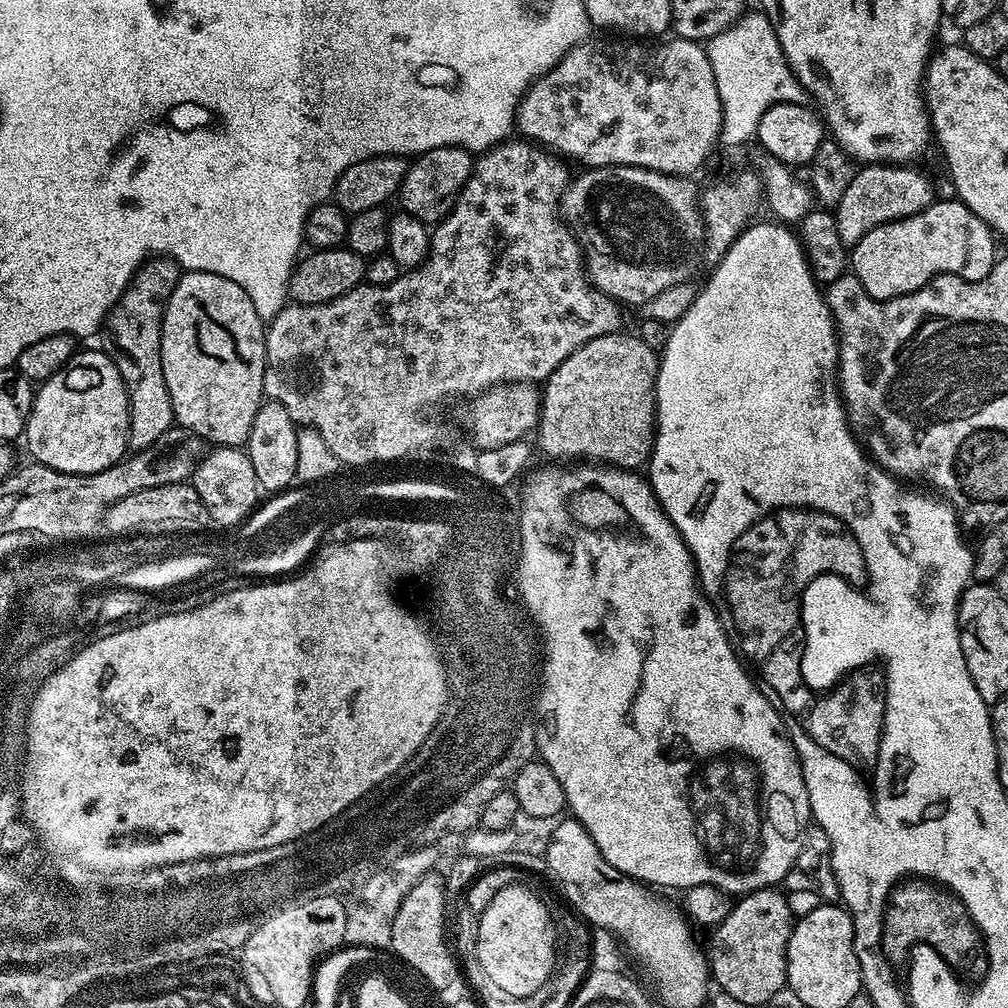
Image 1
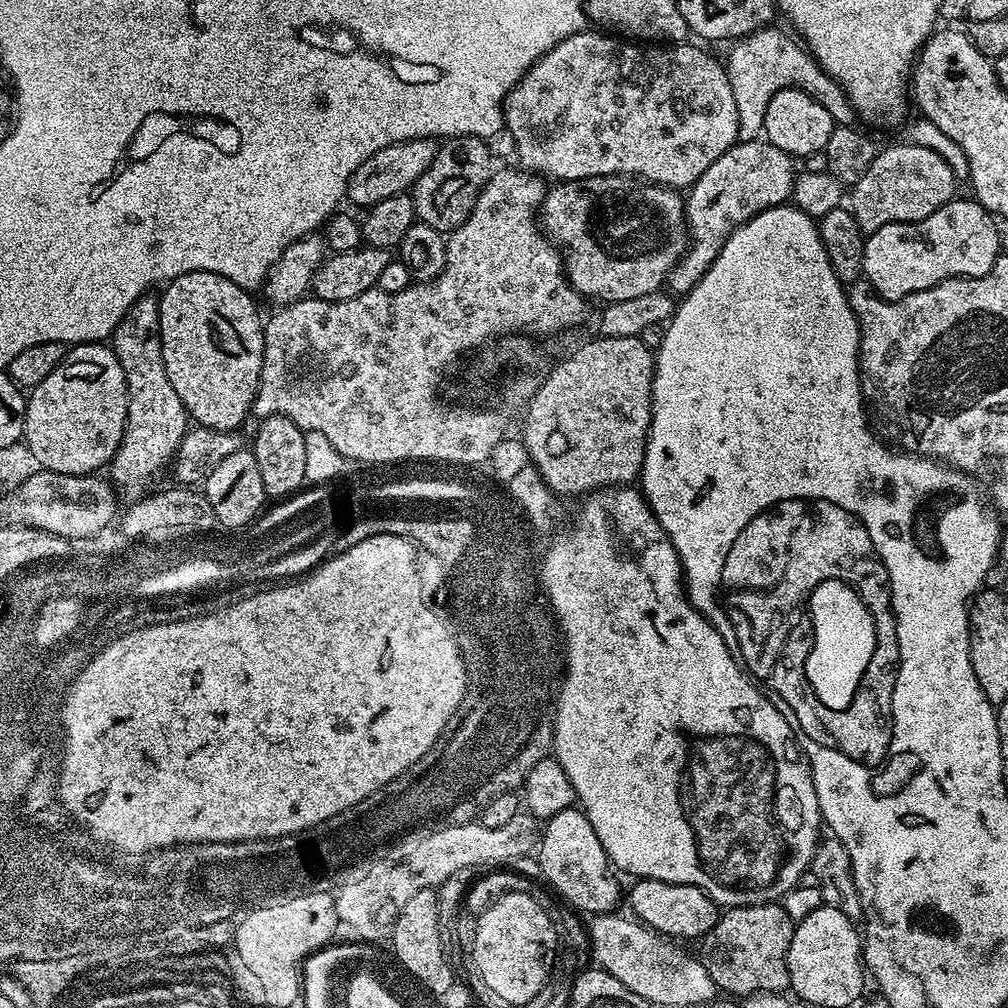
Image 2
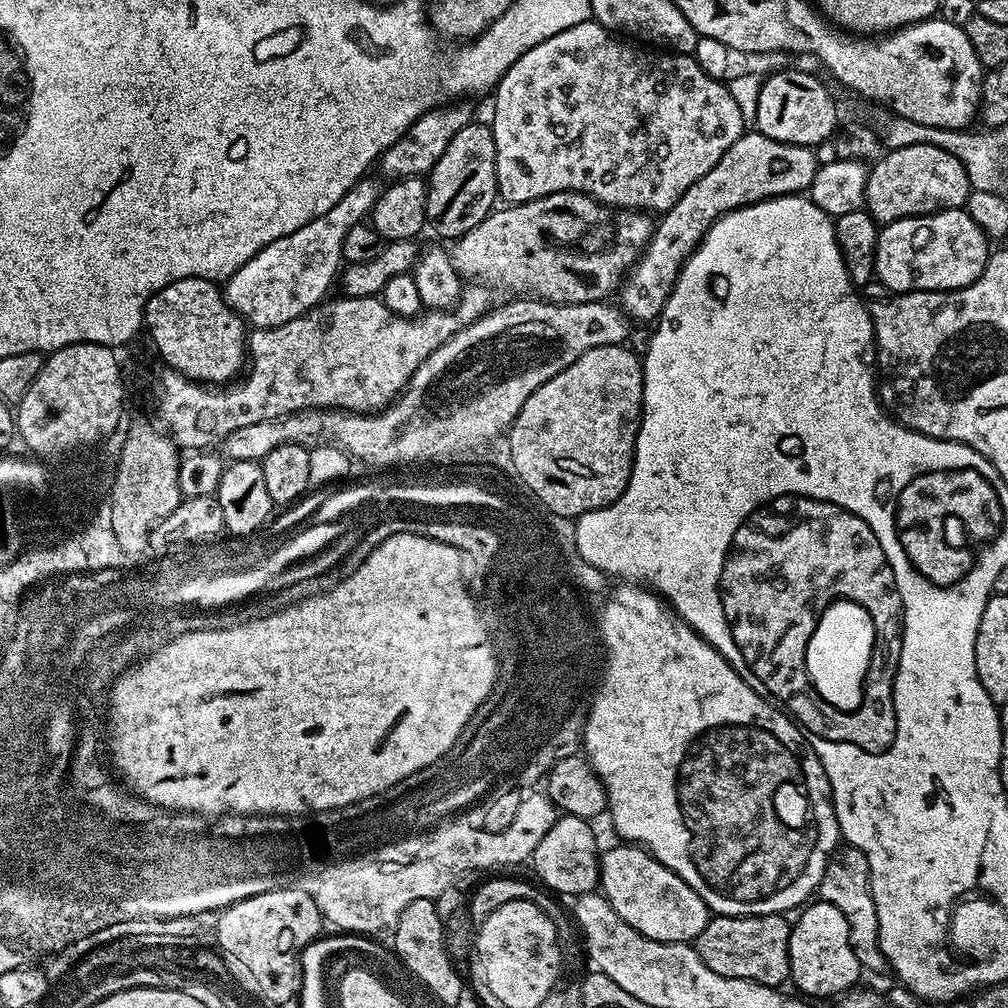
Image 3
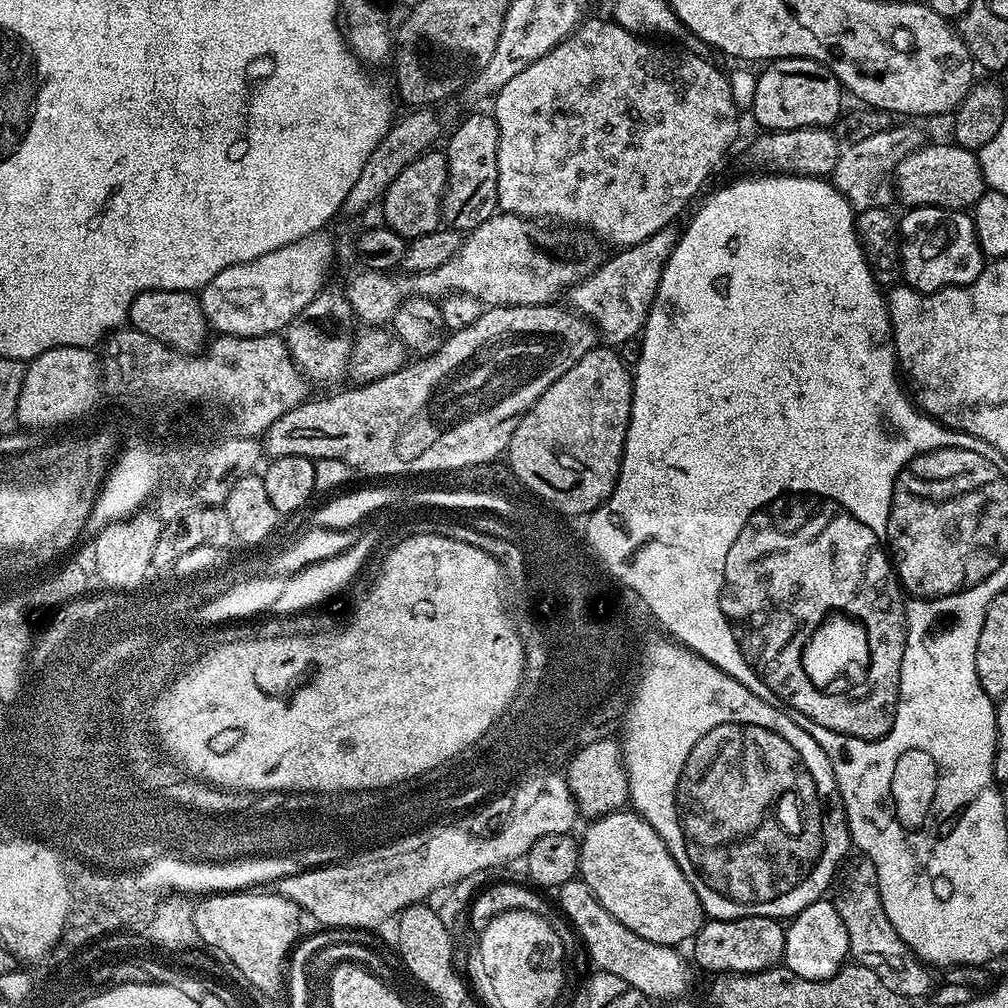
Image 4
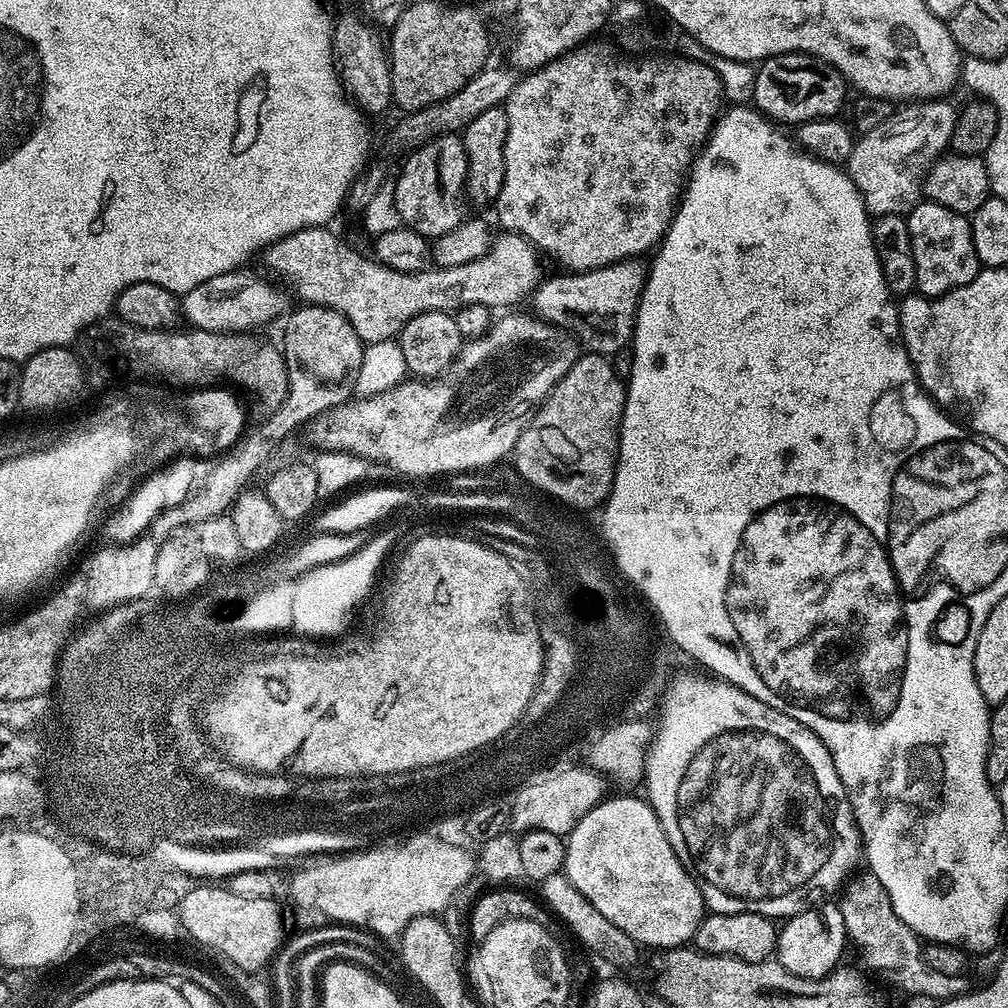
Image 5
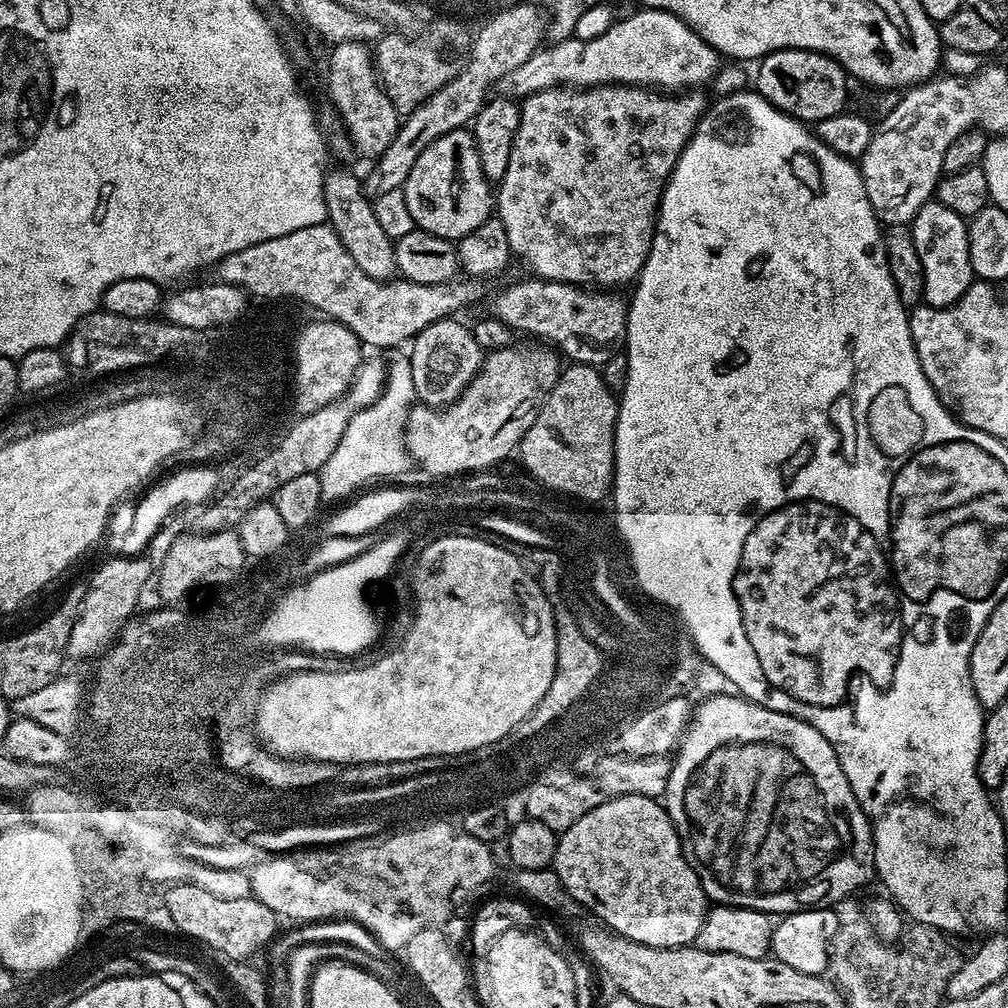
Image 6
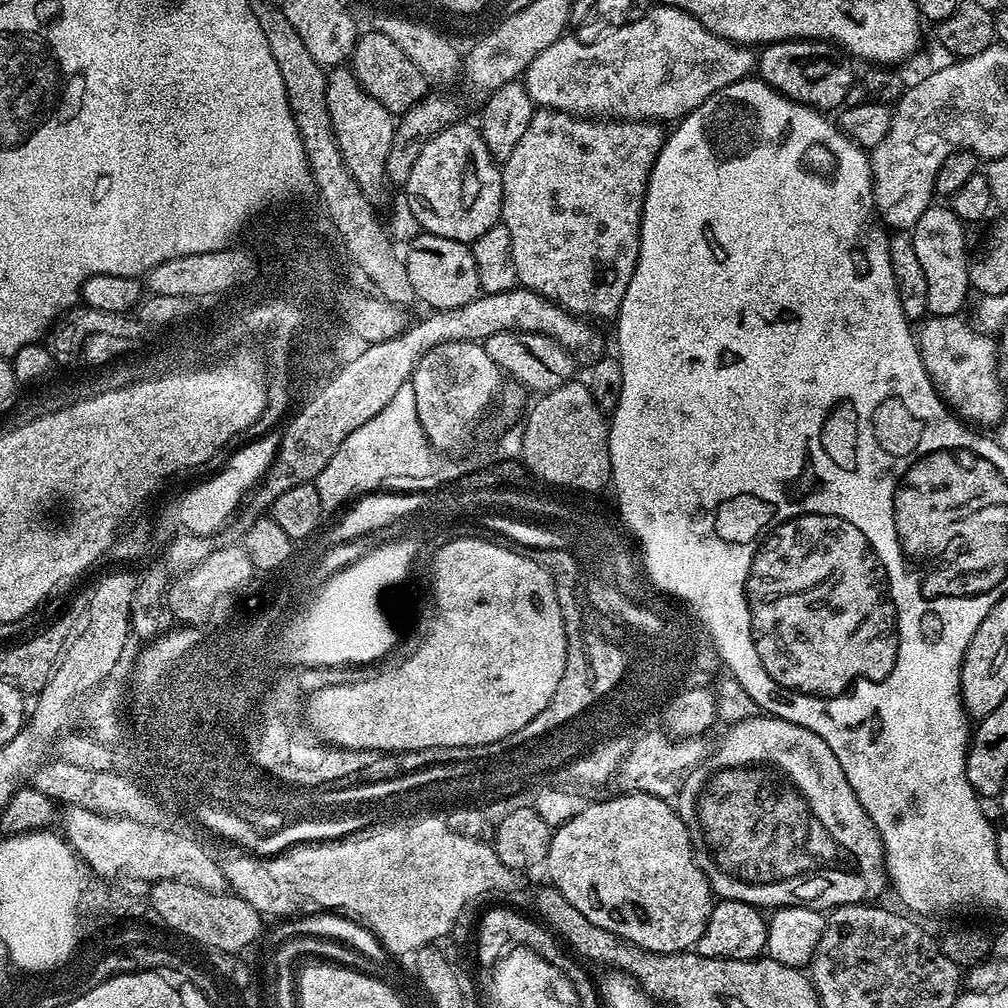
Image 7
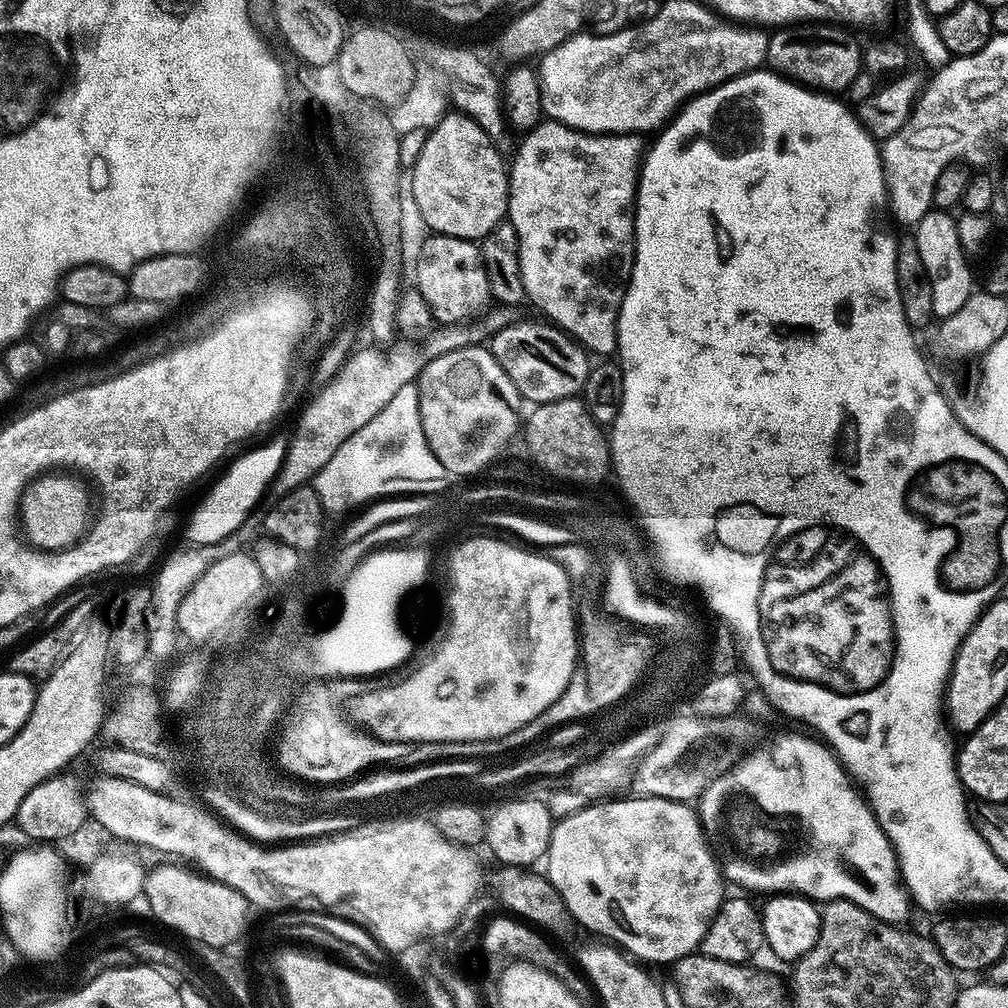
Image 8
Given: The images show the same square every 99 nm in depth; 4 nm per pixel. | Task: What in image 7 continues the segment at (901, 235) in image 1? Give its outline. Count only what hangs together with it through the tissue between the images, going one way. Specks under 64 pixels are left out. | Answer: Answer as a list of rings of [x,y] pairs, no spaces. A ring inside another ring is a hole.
[[[929,206],[910,229],[914,250],[918,253],[918,263],[926,273],[926,302],[928,310],[934,316],[954,316],[968,300],[970,285],[968,270],[970,248],[964,241],[965,221],[959,220],[951,207],[936,208]]]

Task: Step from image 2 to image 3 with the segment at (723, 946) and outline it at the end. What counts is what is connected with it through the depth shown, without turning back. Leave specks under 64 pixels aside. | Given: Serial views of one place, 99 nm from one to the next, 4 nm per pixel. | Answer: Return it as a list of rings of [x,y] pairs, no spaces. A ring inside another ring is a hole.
[[[713,915],[702,930],[694,947],[696,953],[714,970],[726,978],[746,978],[771,988],[789,979],[788,943],[792,924],[783,915],[774,916],[718,916]]]

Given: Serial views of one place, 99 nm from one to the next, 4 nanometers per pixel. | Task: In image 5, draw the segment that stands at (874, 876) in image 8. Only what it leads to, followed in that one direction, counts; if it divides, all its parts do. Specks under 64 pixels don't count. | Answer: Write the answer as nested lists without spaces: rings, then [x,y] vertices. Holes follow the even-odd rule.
[[[680,674],[678,682],[670,686],[668,691],[668,708],[663,716],[660,717],[658,727],[655,729],[654,735],[651,737],[646,753],[646,763],[644,765],[643,787],[648,787],[646,799],[651,804],[654,814],[658,818],[658,822],[662,826],[662,830],[666,834],[666,838],[670,842],[670,846],[674,850],[674,854],[682,862],[682,866],[686,871],[695,878],[698,890],[704,899],[704,907],[709,913],[721,912],[722,914],[742,914],[743,912],[757,912],[769,918],[787,918],[789,916],[797,916],[806,909],[819,905],[821,902],[827,901],[829,898],[835,897],[841,891],[842,885],[853,875],[856,863],[862,860],[862,837],[860,831],[856,828],[856,819],[852,813],[852,807],[848,801],[846,790],[842,786],[842,782],[838,778],[838,770],[834,770],[834,762],[830,758],[830,754],[826,750],[826,746],[810,729],[802,726],[802,722],[798,722],[794,718],[790,718],[786,714],[782,714],[778,710],[774,710],[770,706],[766,706],[766,702],[762,702],[758,698],[754,698],[749,692],[742,691],[734,684],[729,684],[727,680],[713,678],[708,674],[700,674],[704,676],[687,676]]]

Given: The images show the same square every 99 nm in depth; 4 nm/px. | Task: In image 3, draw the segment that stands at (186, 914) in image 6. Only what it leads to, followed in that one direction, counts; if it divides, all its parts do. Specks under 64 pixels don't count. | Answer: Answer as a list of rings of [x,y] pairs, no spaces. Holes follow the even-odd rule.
[[[289,886],[258,894],[223,909],[215,917],[215,947],[224,951],[256,987],[255,995],[272,1004],[288,1004],[300,990],[300,956],[321,935],[322,917],[315,895]]]

